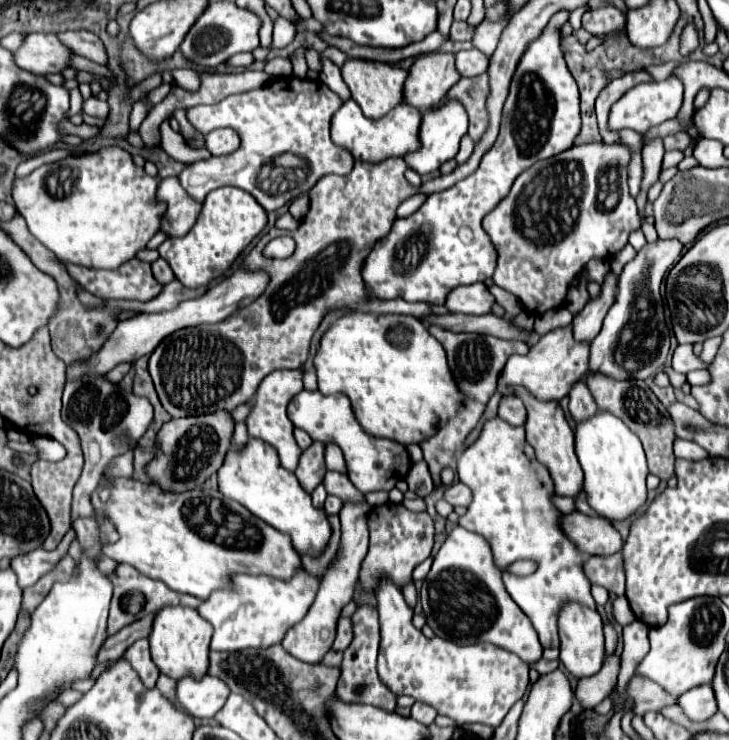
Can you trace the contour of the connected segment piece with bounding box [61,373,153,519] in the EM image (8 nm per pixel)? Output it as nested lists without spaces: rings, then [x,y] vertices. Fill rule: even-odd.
[[[83,375],[77,379],[69,379],[63,391],[63,421],[71,425],[81,437],[81,449],[85,455],[81,477],[73,491],[73,519],[75,517],[91,517],[91,493],[97,489],[101,481],[101,473],[105,465],[127,451],[131,451],[137,441],[145,435],[153,421],[153,407],[149,399],[135,395],[133,391],[125,391],[119,383],[107,379],[107,375]]]

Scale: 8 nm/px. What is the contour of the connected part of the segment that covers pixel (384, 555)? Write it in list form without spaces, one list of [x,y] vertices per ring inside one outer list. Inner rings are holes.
[[[385,503],[379,507],[373,507],[369,511],[369,553],[363,561],[361,567],[361,583],[363,587],[373,593],[373,583],[369,583],[379,571],[387,573],[393,583],[403,585],[405,581],[411,579],[413,569],[425,561],[433,549],[433,537],[435,537],[435,529],[433,529],[433,519],[429,517],[427,511],[423,513],[413,513],[409,509],[405,509],[401,503]]]

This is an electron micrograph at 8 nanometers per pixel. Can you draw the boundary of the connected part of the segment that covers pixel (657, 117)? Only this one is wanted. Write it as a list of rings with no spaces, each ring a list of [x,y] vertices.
[[[669,75],[667,79],[651,79],[649,83],[641,83],[629,89],[611,109],[609,127],[613,129],[633,129],[639,135],[645,135],[649,129],[657,127],[659,123],[673,119],[683,101],[683,81],[677,75]]]

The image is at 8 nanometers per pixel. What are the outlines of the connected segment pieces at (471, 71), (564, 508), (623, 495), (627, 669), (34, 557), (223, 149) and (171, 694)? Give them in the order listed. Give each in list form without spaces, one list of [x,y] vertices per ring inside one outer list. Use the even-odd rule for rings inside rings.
[[[477,49],[459,51],[459,53],[455,53],[455,67],[461,77],[475,77],[475,75],[481,75],[487,71],[489,59]]]
[[[555,495],[555,497],[553,497],[553,503],[555,503],[555,507],[557,507],[561,513],[573,513],[573,511],[577,511],[575,501],[569,499],[569,497],[559,497],[559,495]]]
[[[597,409],[589,419],[575,423],[575,453],[585,473],[585,493],[589,505],[611,519],[627,519],[647,501],[645,477],[649,473],[641,441],[613,413]]]
[[[633,621],[623,627],[623,643],[625,649],[621,653],[621,663],[619,663],[619,679],[617,679],[617,689],[621,699],[625,699],[625,685],[633,677],[637,661],[645,657],[649,651],[649,639],[647,639],[649,627],[645,627],[641,621]]]
[[[71,529],[63,541],[59,543],[59,547],[55,551],[43,551],[43,549],[37,549],[37,551],[31,551],[27,555],[19,555],[11,561],[11,569],[15,571],[17,575],[17,583],[21,589],[27,589],[31,585],[35,585],[39,581],[41,575],[45,575],[47,571],[51,571],[51,567],[67,553],[71,541],[75,539],[75,531]]]
[[[215,129],[205,135],[205,147],[211,155],[233,153],[239,147],[239,135],[233,129]]]
[[[159,675],[157,679],[157,689],[161,691],[161,695],[165,695],[172,702],[176,701],[176,681],[167,677],[167,675]]]

